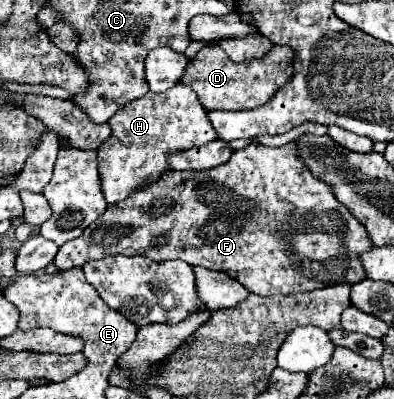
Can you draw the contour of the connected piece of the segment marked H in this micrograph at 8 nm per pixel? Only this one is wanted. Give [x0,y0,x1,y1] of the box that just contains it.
[98,83,216,205]

